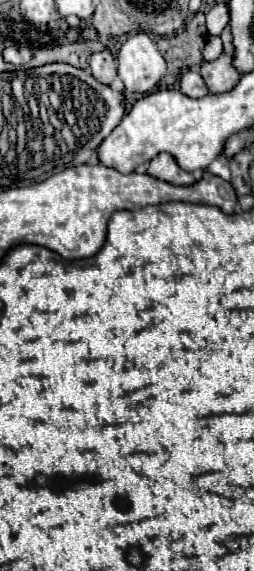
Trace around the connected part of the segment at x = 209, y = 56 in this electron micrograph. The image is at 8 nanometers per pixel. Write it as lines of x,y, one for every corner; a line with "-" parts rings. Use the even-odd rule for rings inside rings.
210,36
206,40
204,60
216,60
220,54
222,54
222,40
220,40
220,36

